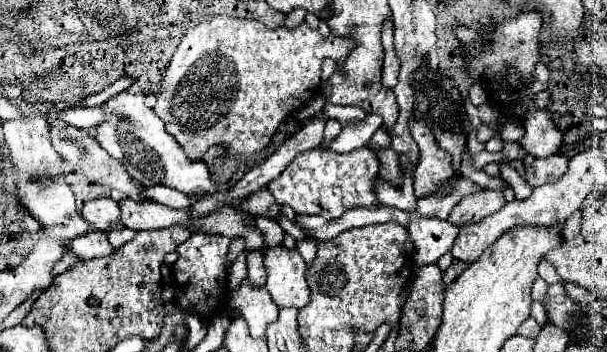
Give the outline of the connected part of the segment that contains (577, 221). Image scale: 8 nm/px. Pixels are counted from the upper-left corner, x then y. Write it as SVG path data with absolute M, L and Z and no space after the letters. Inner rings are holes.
M581 211L573 213L573 215L565 221L565 227L563 227L563 237L565 237L567 241L569 241L569 239L575 239L575 237L579 235L579 231L581 231L581 221L583 221Z

